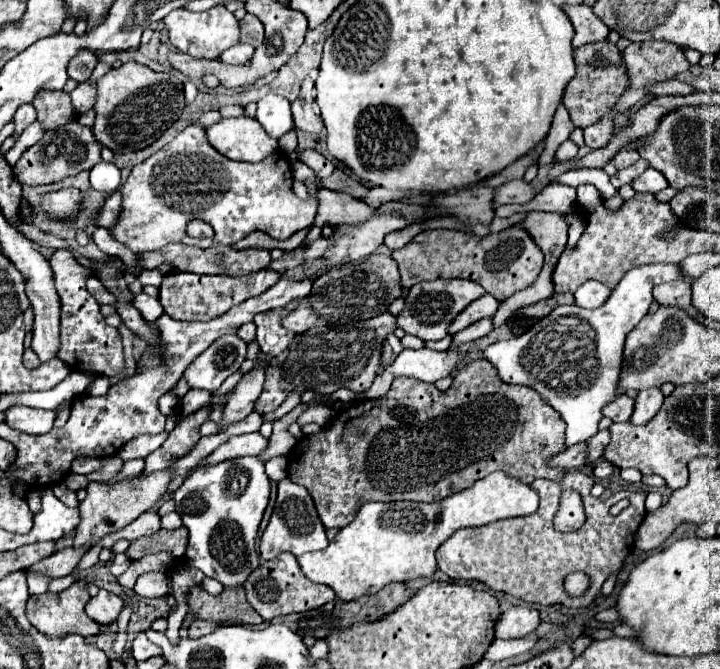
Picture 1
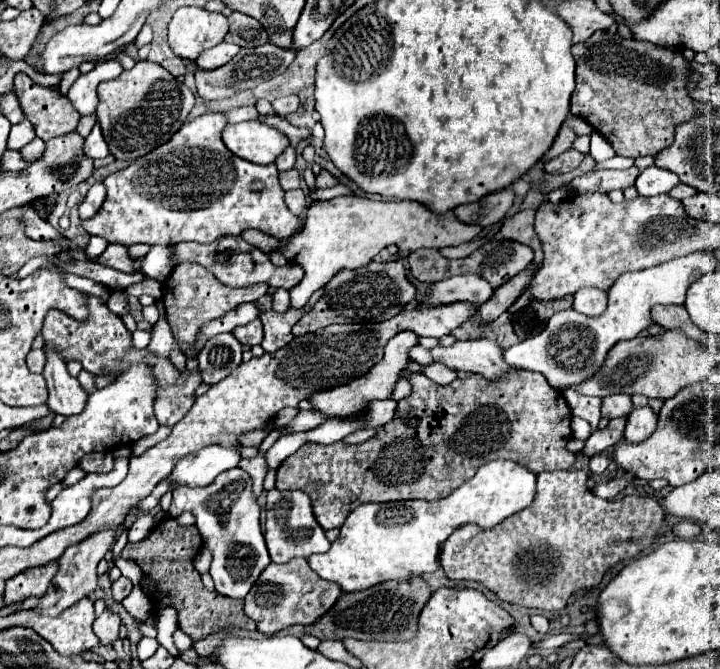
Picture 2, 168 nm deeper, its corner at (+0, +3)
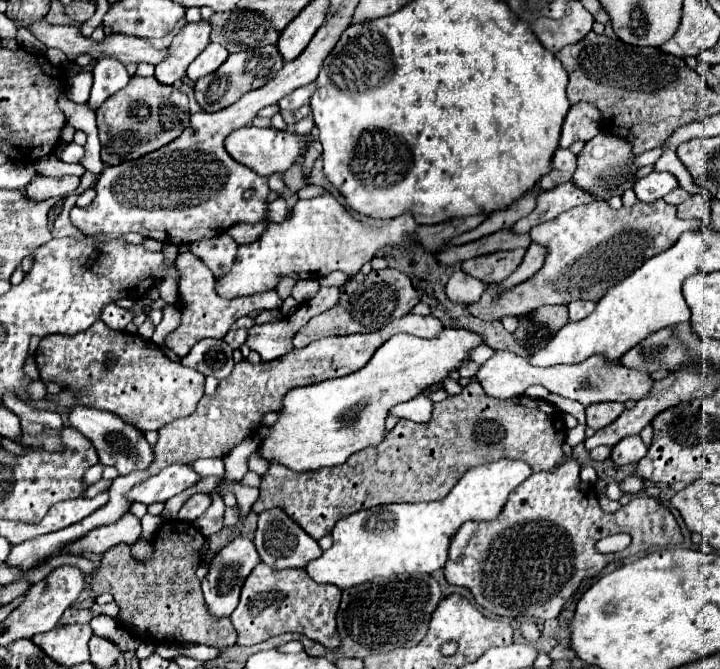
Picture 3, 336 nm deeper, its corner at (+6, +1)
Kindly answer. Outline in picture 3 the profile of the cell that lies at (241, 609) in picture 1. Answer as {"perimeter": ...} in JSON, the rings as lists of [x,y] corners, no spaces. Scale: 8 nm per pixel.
{"perimeter":[[[178,519],[164,523],[160,531],[162,533],[154,539],[156,553],[148,563],[134,561],[128,547],[116,547],[116,551],[104,553],[100,567],[88,585],[90,595],[114,595],[114,601],[120,607],[118,623],[144,643],[198,643],[208,647],[234,645],[236,631],[230,619],[212,619],[204,607],[200,581],[196,577],[196,569],[202,563],[202,547],[206,543],[204,535],[200,535],[192,523]]]}

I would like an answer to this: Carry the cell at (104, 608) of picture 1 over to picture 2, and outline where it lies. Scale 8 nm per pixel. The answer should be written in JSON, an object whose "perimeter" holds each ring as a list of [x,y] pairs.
{"perimeter":[[[108,607],[94,621],[94,633],[98,635],[100,643],[104,643],[104,645],[108,645],[114,639],[118,639],[118,629],[120,629],[120,615],[114,613]]]}

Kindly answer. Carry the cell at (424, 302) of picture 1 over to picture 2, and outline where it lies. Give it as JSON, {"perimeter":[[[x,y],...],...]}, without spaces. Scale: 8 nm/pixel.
{"perimeter":[[[478,275],[450,277],[450,279],[434,283],[430,291],[426,293],[424,301],[416,309],[442,307],[442,305],[458,303],[458,301],[470,301],[470,303],[482,305],[492,297],[492,293],[494,289],[488,285],[488,281]]]}

